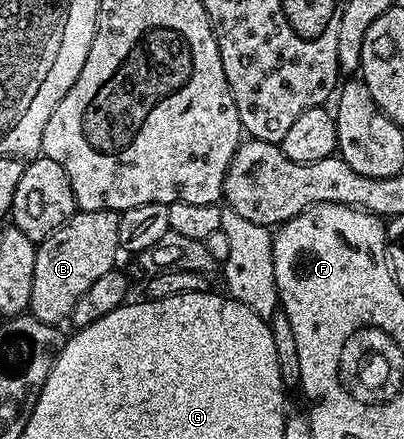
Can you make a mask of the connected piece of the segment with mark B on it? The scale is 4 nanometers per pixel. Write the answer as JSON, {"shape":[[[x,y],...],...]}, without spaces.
{"shape":[[[108,208],[105,210],[89,210],[88,212],[77,210],[59,229],[53,234],[49,234],[49,238],[38,241],[35,250],[35,261],[33,262],[33,294],[31,295],[30,315],[37,317],[43,324],[53,324],[56,326],[62,325],[62,320],[66,321],[70,317],[73,306],[77,306],[77,298],[81,298],[81,294],[85,294],[85,290],[89,290],[89,286],[93,286],[93,282],[97,282],[97,278],[101,278],[101,274],[109,274],[116,267],[115,259],[121,256],[119,239],[117,238],[118,225],[119,213],[111,212]]]}

